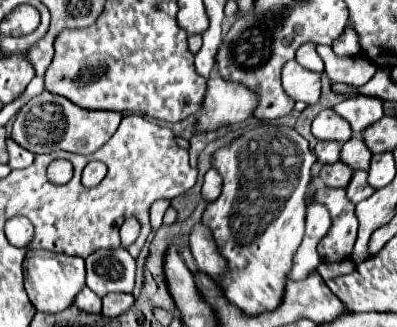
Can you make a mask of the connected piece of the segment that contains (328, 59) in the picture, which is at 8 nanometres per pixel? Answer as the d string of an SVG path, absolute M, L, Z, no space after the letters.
M317 46L319 56L325 62L325 74L329 76L331 82L343 82L349 86L363 86L377 70L377 66L365 58L365 56L355 56L355 58L337 58L331 54L333 50L329 46Z

